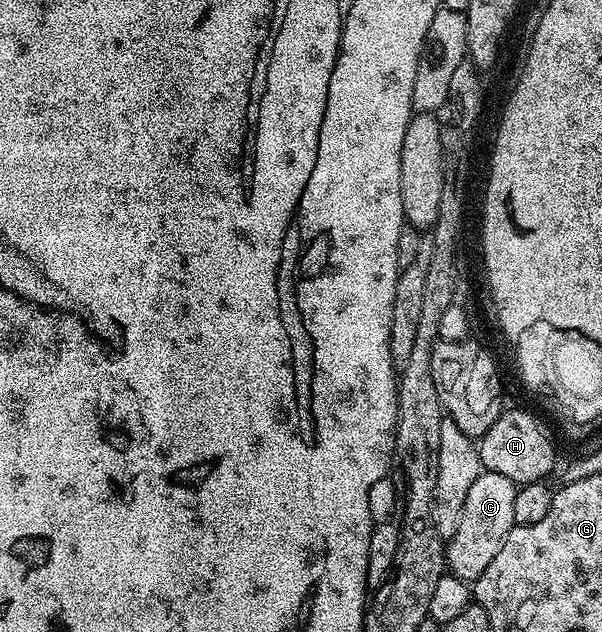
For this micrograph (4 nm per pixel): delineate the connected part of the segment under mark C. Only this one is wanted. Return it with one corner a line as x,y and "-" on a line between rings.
482,472
479,478
469,487
469,496
465,499
465,507
461,507
461,523
457,523
457,531
453,531
451,540
445,545
445,565
451,574
468,583
474,583
481,571
493,563
497,551
501,551
501,543
516,526
513,519
513,499
517,486
505,475

